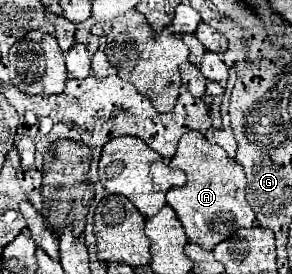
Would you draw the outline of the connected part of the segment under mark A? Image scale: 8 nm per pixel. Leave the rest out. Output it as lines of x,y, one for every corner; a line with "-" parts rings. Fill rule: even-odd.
188,131
182,135
170,167
186,173
186,185
172,187
166,193
166,203
176,211
188,241
198,243
204,249
214,249
236,229
254,225
256,215
244,195
246,177
242,165
230,159
222,147
210,143
200,131

